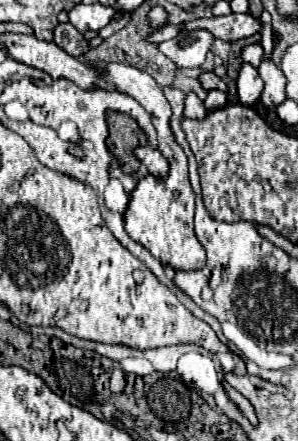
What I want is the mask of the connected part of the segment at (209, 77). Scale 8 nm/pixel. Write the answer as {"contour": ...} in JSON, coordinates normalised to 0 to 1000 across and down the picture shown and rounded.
{"contour":[[[681,161],[681,166],[668,170],[668,188],[674,188],[674,197],[681,197],[681,202],[695,202],[695,206],[708,206],[708,202],[762,206],[755,184],[748,184],[748,179],[735,179],[715,161]]]}

